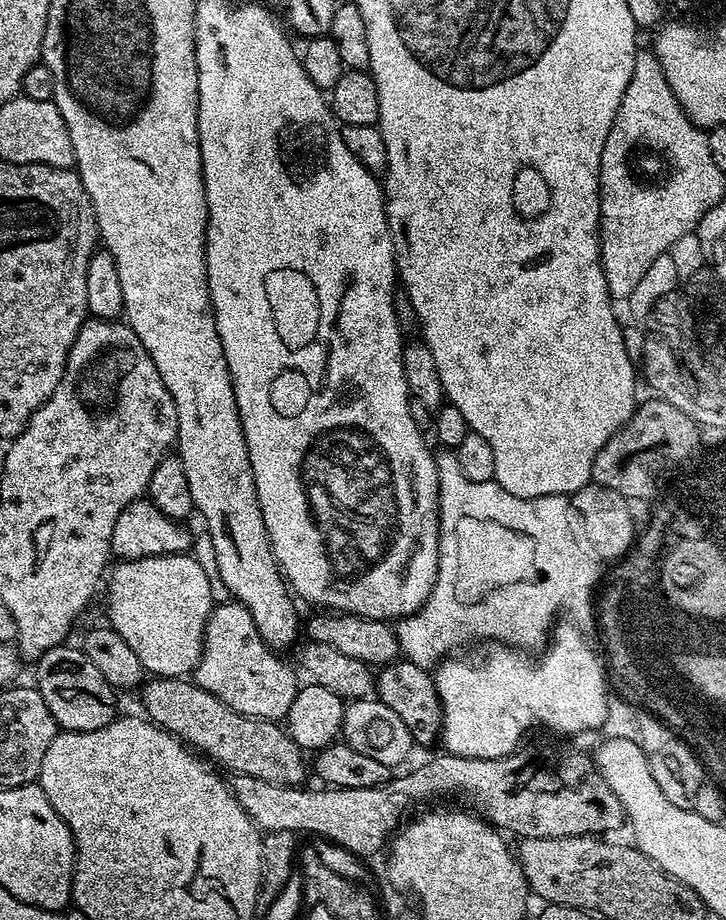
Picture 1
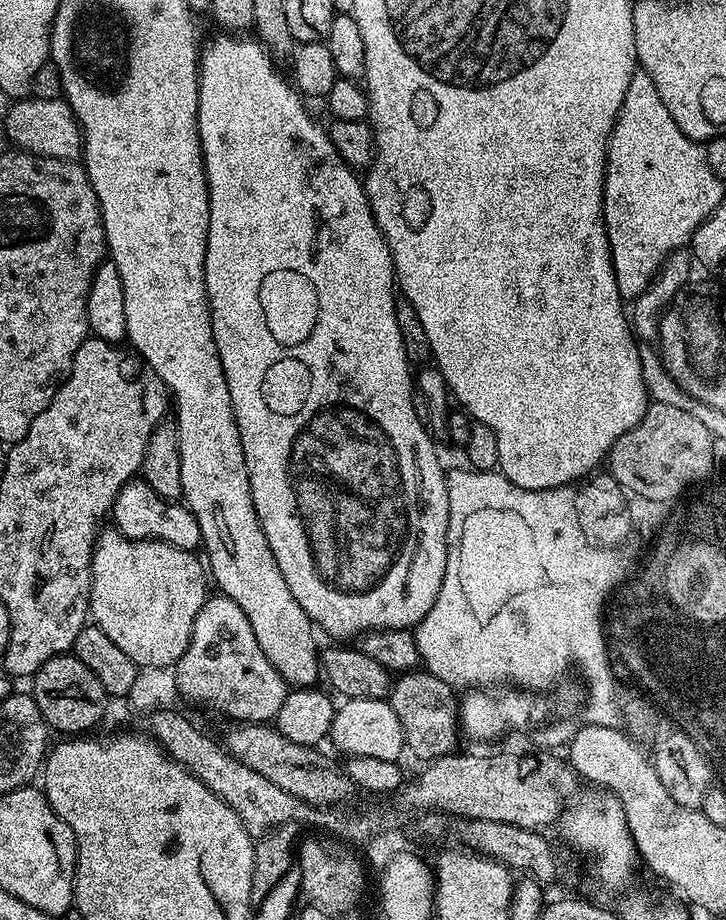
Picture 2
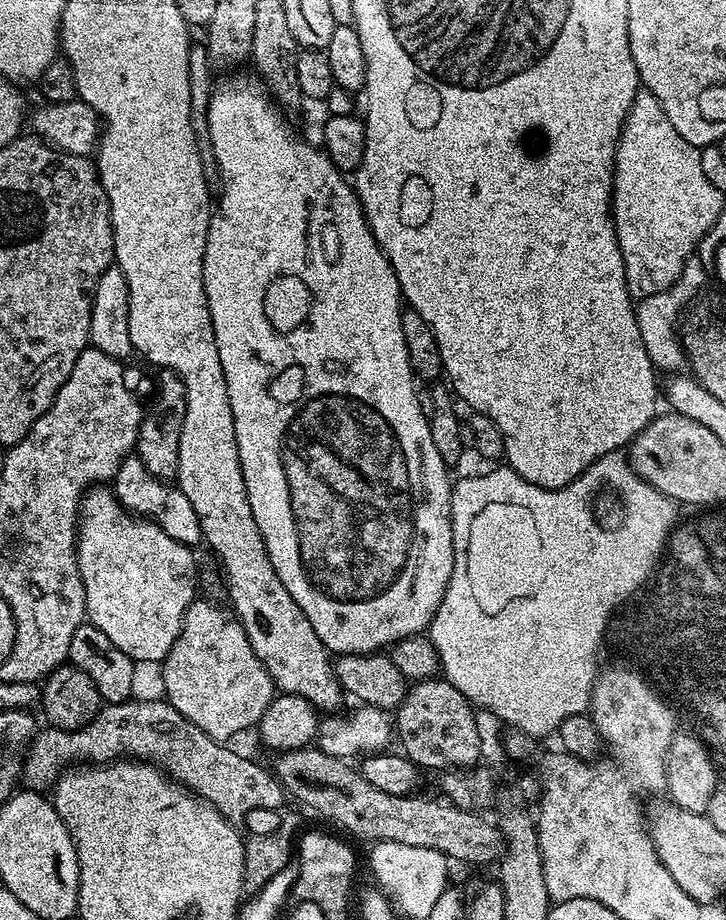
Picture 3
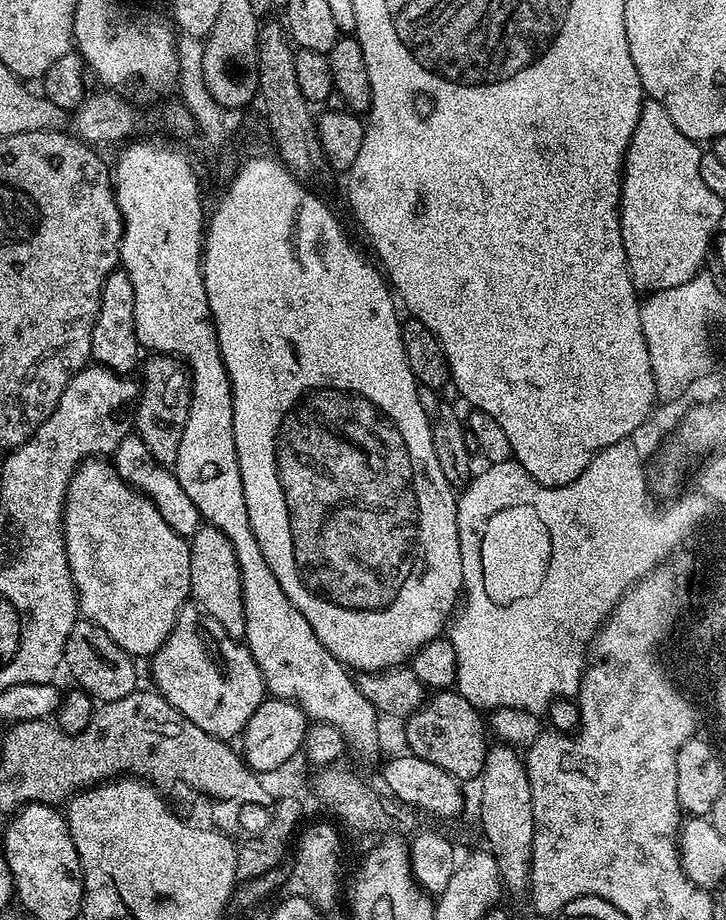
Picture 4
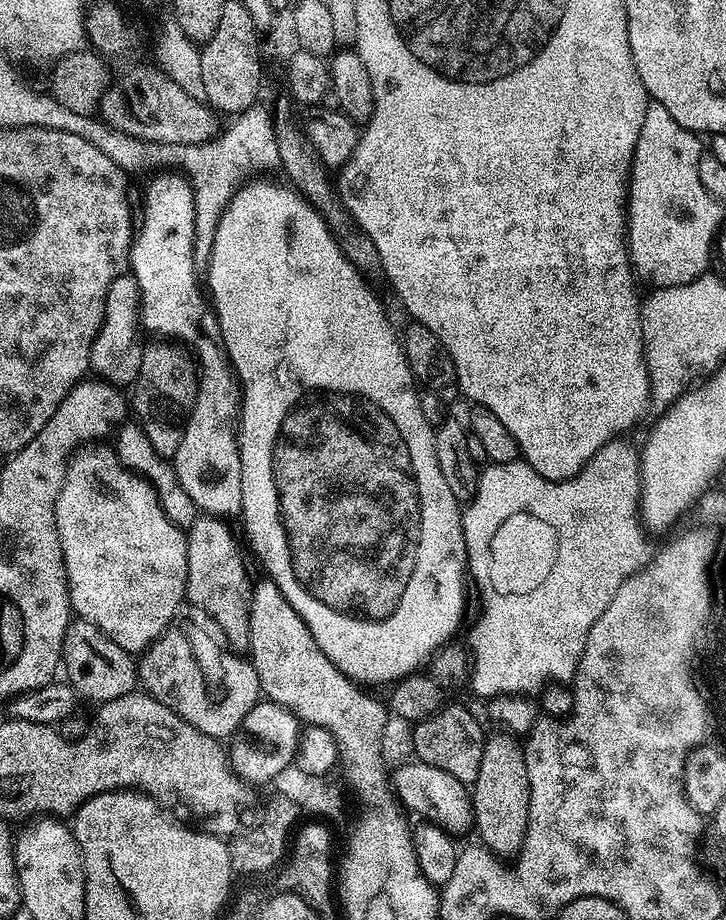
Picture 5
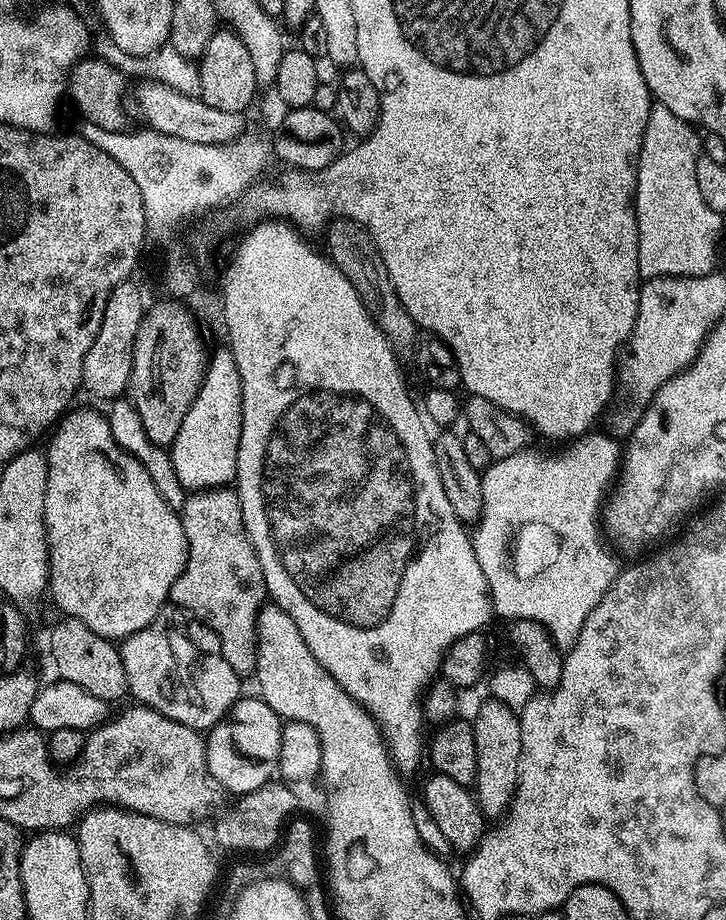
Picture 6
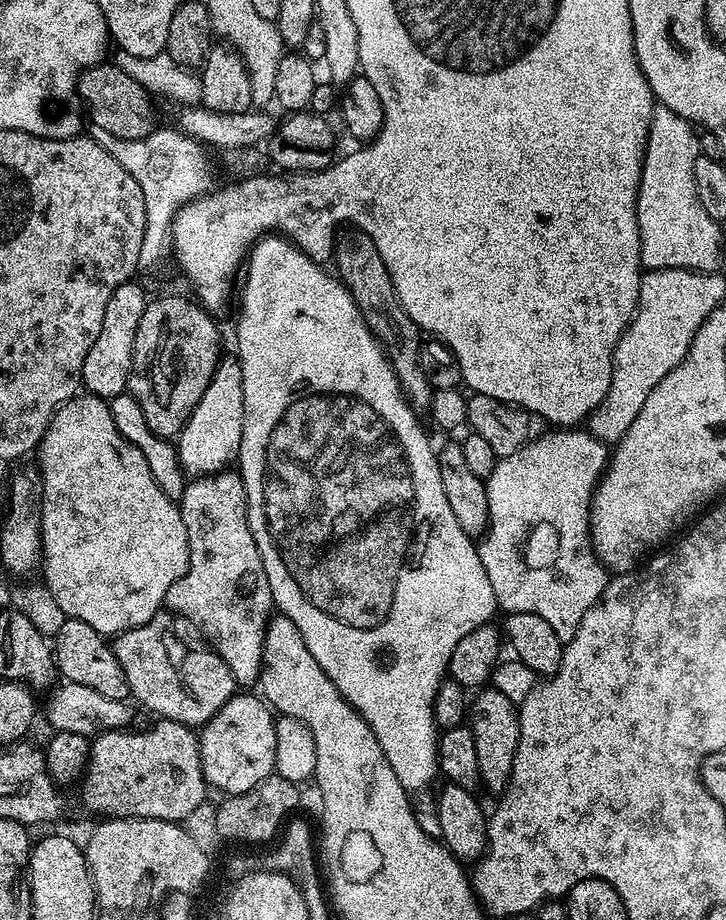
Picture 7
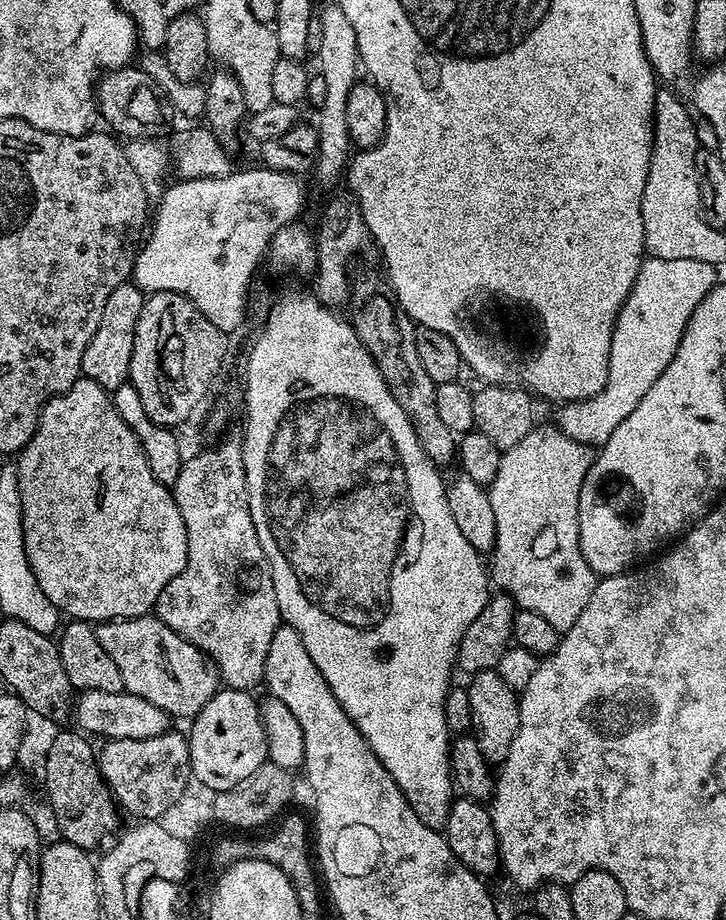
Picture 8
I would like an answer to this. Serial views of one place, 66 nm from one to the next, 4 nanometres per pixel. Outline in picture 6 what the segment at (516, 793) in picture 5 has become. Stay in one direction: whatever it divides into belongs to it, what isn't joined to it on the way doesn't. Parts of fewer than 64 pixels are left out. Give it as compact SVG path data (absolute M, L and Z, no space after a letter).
M485 699L476 720L471 721L474 730L474 746L478 750L478 770L474 795L485 817L503 817L512 806L518 786L518 766L522 754L522 726L519 715L502 702Z

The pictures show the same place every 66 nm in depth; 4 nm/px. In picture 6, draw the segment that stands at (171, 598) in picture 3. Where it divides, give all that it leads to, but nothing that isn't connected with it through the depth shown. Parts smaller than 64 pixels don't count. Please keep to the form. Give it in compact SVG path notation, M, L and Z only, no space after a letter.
M74 412L68 418L65 417L61 426L58 434L53 436L50 448L46 450L48 481L44 499L44 526L48 533L50 600L52 596L53 602L61 608L64 616L73 616L86 622L86 626L90 626L94 634L102 634L102 638L113 642L123 642L126 637L133 636L138 630L153 624L169 603L174 582L178 582L188 561L188 539L184 533L184 521L178 515L177 509L169 506L162 498L162 494L158 494L158 489L154 487L154 482L150 482L150 474L146 474L142 462L138 462L127 452L120 451L118 442L114 442L114 434L110 434L107 415L100 413L99 416L96 412Z

